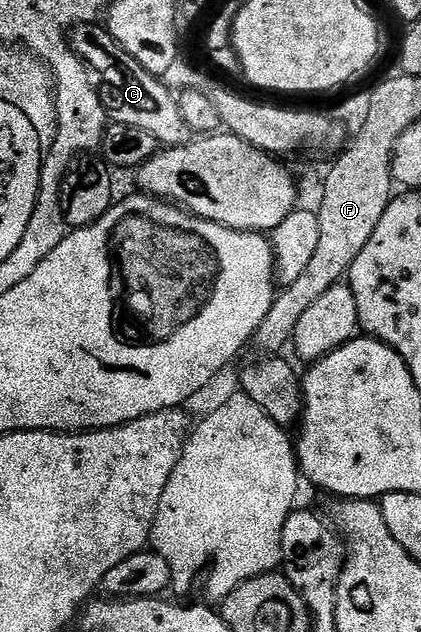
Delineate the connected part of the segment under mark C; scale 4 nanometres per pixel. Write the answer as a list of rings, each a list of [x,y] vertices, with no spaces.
[[[78,23],[76,27],[68,32],[67,42],[72,47],[73,52],[85,62],[94,76],[101,75],[99,79],[99,94],[101,103],[105,106],[105,114],[112,122],[131,125],[135,129],[147,129],[151,137],[155,137],[158,144],[168,145],[170,147],[180,147],[182,143],[190,138],[191,132],[189,127],[183,121],[183,113],[179,113],[177,104],[177,95],[169,92],[164,87],[162,80],[156,75],[152,75],[135,57],[131,57],[117,44],[115,37],[111,37],[108,26],[96,23]]]

